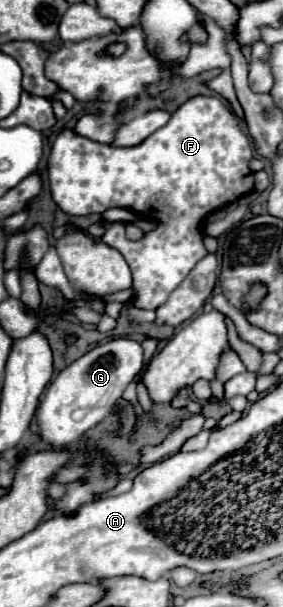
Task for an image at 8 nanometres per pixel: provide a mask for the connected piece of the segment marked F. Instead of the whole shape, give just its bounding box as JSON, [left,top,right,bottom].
[47,95,255,309]

